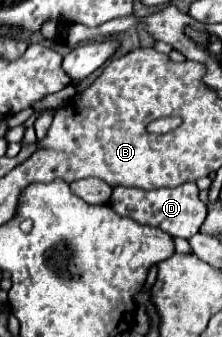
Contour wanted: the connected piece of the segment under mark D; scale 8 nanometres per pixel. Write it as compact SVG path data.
M186 182L176 188L158 188L158 190L144 190L144 188L126 188L116 186L110 196L110 208L126 218L136 220L138 224L146 224L152 228L160 228L162 232L168 232L170 236L188 238L194 236L200 226L206 220L206 204L198 198L198 186L196 182Z

